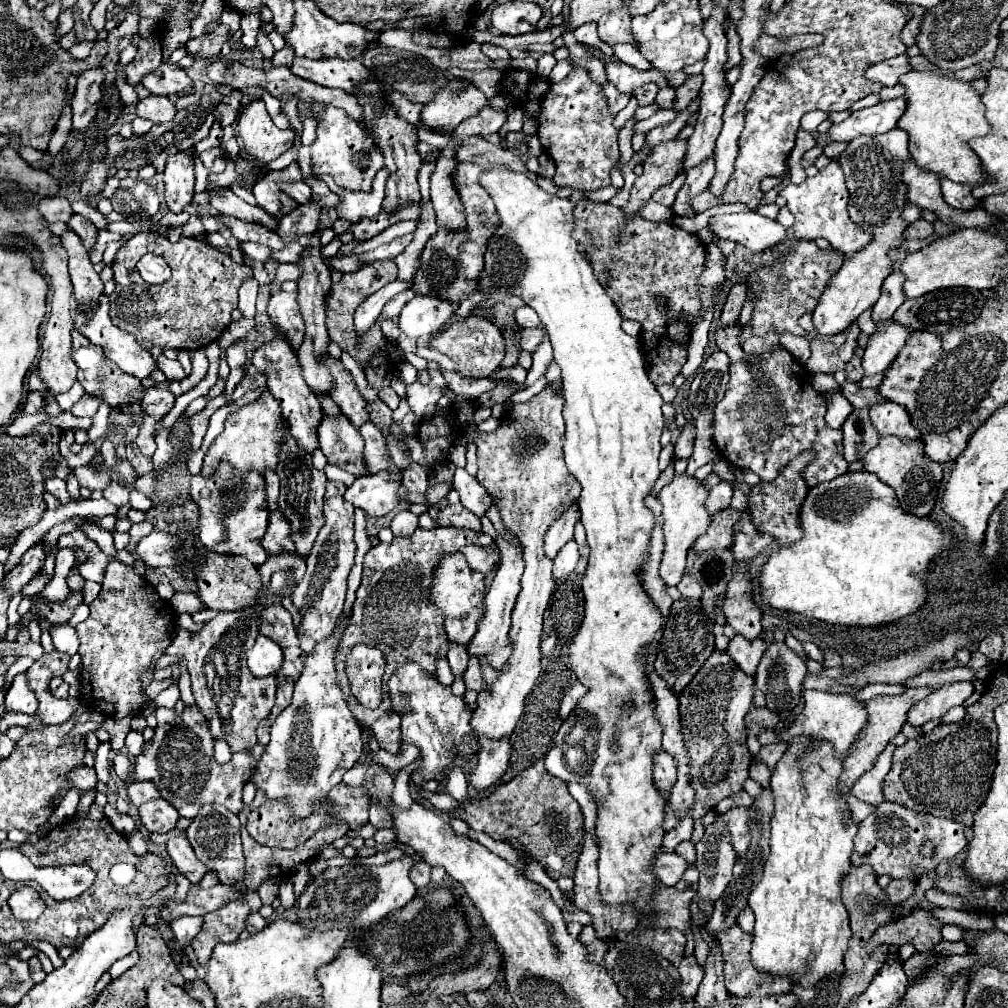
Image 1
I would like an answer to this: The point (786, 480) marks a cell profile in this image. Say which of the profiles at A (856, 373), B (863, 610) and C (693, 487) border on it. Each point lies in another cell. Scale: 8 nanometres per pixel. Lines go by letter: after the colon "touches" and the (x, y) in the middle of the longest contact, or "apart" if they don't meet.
A: apart
B: touches (798, 522)
C: apart

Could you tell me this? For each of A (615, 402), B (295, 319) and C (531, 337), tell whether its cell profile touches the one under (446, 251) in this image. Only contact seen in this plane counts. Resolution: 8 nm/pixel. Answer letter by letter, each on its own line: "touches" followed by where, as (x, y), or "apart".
A: touches (497, 218)
B: apart
C: apart

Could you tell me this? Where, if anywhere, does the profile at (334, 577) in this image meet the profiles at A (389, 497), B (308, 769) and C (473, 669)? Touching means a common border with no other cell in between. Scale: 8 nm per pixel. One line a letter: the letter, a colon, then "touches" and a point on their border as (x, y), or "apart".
A: touches (344, 499)
B: touches (331, 631)
C: apart

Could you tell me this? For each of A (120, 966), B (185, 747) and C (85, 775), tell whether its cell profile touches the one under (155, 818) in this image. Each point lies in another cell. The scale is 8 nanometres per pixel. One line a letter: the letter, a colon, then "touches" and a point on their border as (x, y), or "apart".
A: apart
B: touches (171, 804)
C: apart

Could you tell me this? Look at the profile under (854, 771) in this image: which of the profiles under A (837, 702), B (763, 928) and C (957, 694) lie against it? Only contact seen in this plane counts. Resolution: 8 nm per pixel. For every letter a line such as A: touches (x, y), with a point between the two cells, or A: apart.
A: touches (867, 716)
B: touches (841, 773)
C: touches (915, 703)

